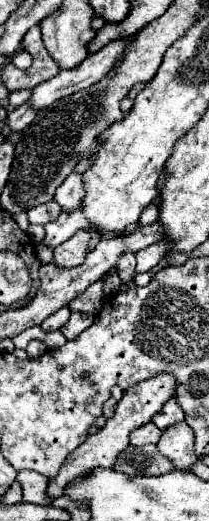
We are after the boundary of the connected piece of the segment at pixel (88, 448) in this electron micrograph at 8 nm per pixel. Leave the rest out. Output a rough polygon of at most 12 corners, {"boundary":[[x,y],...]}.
{"boundary":[[167,373],[127,389],[107,425],[71,453],[47,495],[113,467],[129,433],[153,419],[175,391]]}

